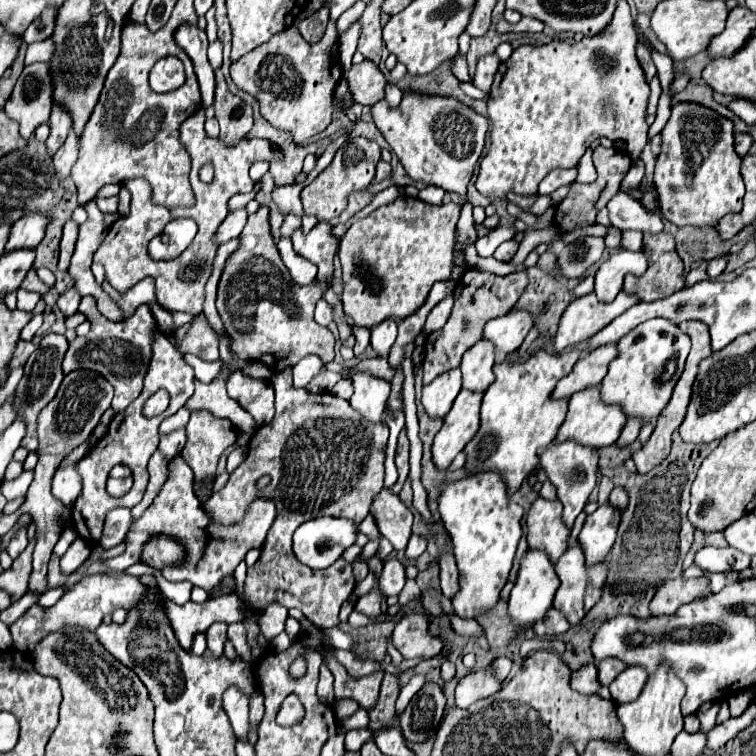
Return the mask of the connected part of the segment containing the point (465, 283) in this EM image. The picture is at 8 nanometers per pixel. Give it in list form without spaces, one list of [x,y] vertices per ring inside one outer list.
[[[466,270],[454,288],[454,308],[444,328],[432,332],[424,344],[424,384],[430,384],[442,372],[460,366],[462,354],[482,338],[482,328],[488,320],[508,314],[526,288],[526,272],[514,272],[510,276],[494,276],[488,272]]]

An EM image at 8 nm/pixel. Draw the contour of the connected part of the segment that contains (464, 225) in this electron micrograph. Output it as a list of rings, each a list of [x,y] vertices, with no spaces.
[[[466,202],[461,208],[460,217],[456,226],[458,242],[460,242],[460,250],[462,252],[466,248],[466,240],[476,240],[476,229],[472,212],[473,206],[470,202]]]

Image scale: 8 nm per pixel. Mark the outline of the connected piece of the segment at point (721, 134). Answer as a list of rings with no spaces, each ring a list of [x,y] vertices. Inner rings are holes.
[[[678,102],[662,130],[662,152],[656,158],[654,188],[660,198],[662,214],[676,226],[708,226],[716,228],[728,212],[740,212],[744,198],[744,180],[740,176],[742,158],[734,150],[734,124],[716,110],[698,102]]]

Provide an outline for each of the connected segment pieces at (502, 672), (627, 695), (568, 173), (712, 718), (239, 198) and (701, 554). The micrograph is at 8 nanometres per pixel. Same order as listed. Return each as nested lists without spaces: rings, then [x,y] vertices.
[[[498,658],[498,660],[494,660],[494,662],[492,662],[492,670],[494,670],[494,674],[496,674],[496,680],[502,682],[502,680],[508,676],[510,666],[512,666],[512,662],[510,662],[508,658]]]
[[[628,666],[622,674],[616,676],[616,680],[608,688],[612,692],[614,702],[626,704],[626,702],[636,700],[636,696],[640,696],[646,680],[648,680],[648,674],[644,672],[644,668]]]
[[[568,168],[568,170],[552,170],[538,186],[538,194],[552,194],[558,186],[562,184],[572,184],[576,180],[576,168]]]
[[[708,702],[700,708],[700,732],[708,734],[716,726],[716,714],[718,714],[720,704],[718,702]]]
[[[260,182],[255,183],[255,186],[251,192],[233,196],[228,202],[229,213],[245,207],[249,201],[254,199],[258,190],[260,190]]]
[[[704,546],[702,550],[696,552],[694,566],[698,566],[706,574],[716,574],[728,570],[744,570],[750,566],[750,558],[732,546],[726,548]]]

